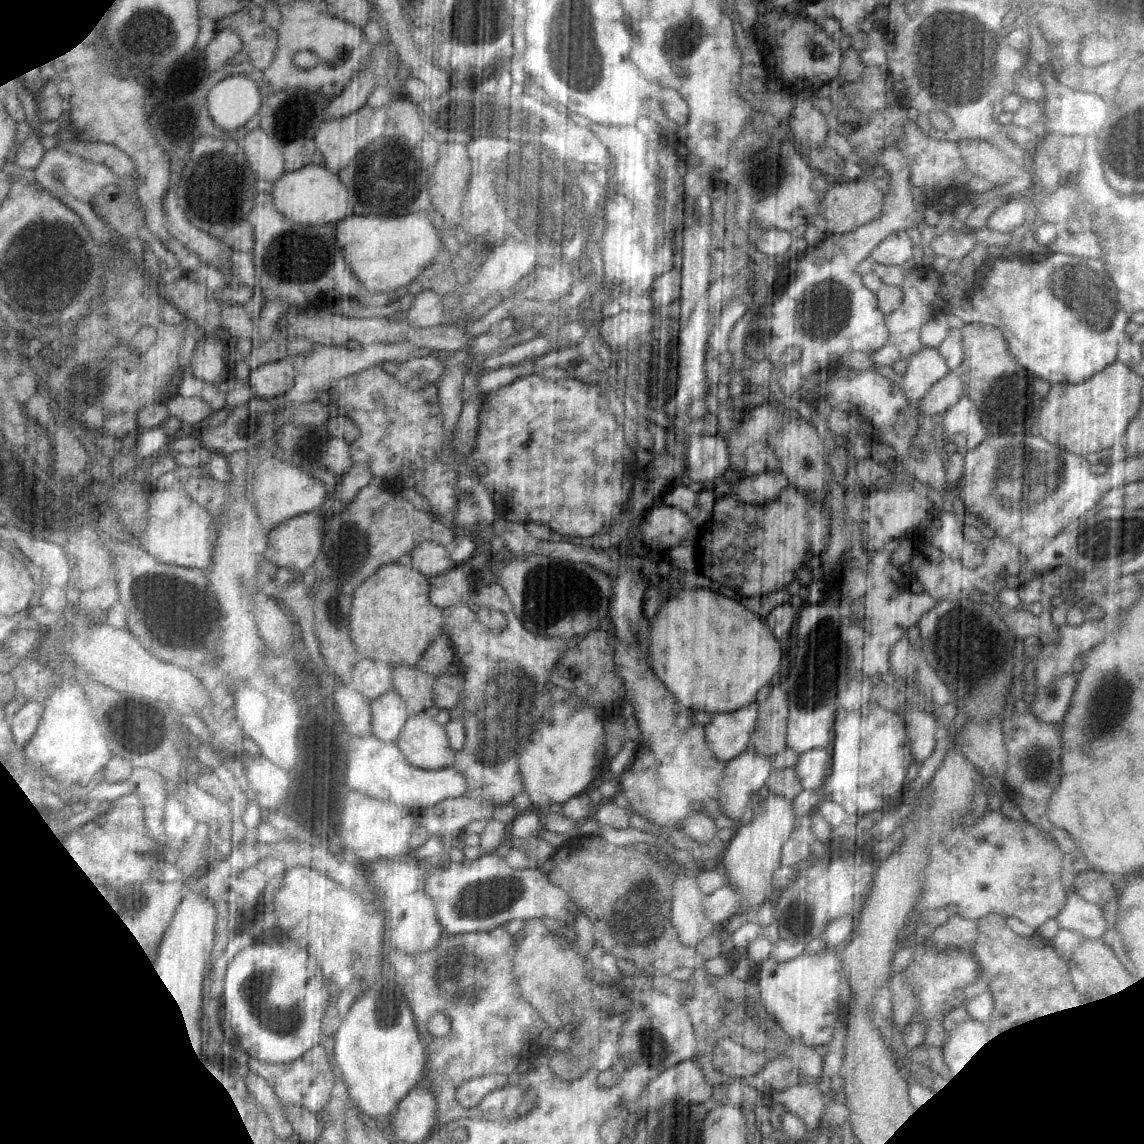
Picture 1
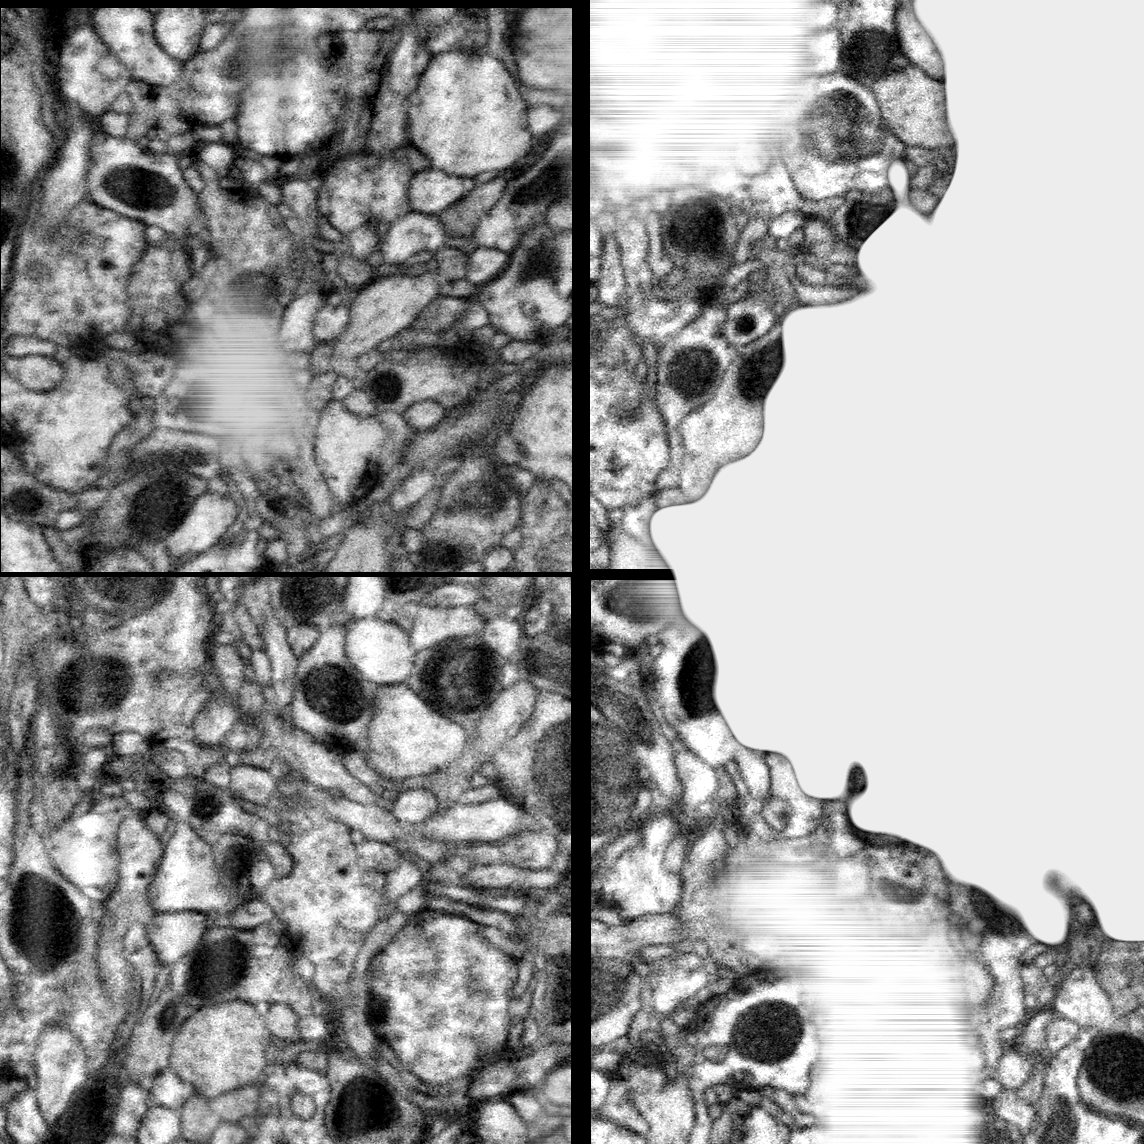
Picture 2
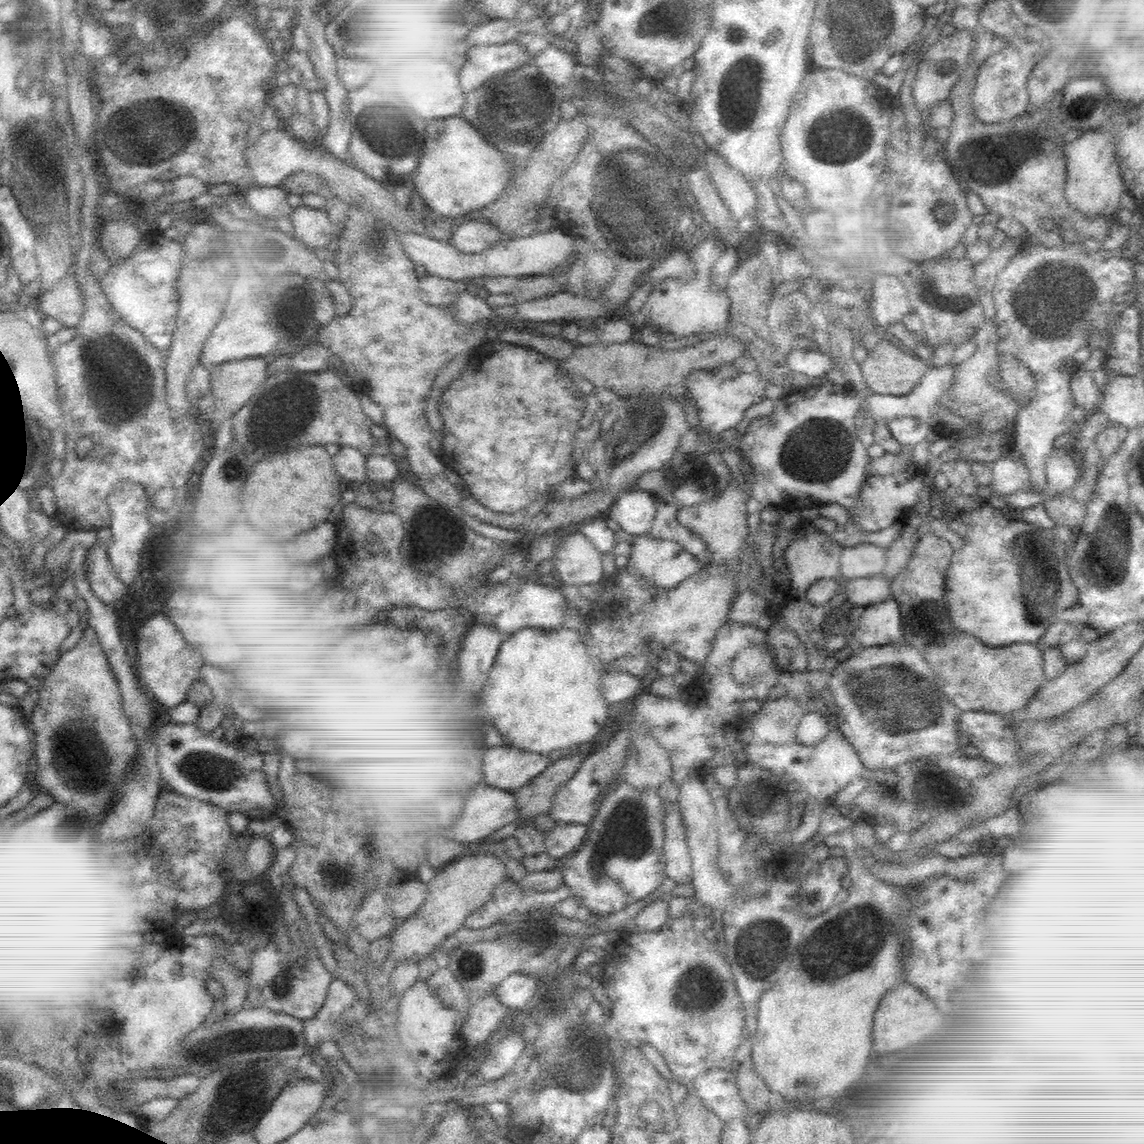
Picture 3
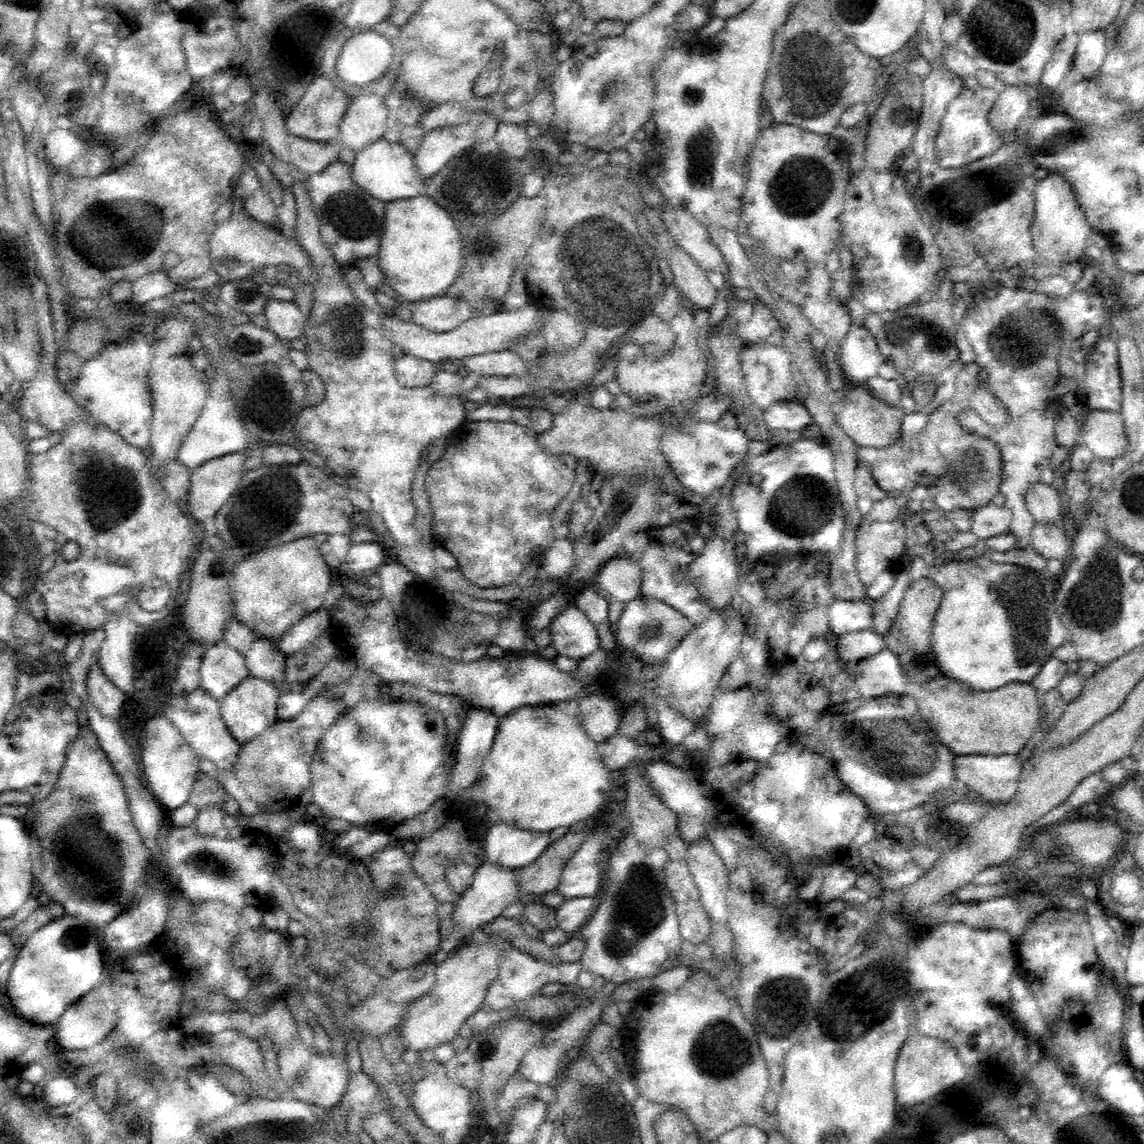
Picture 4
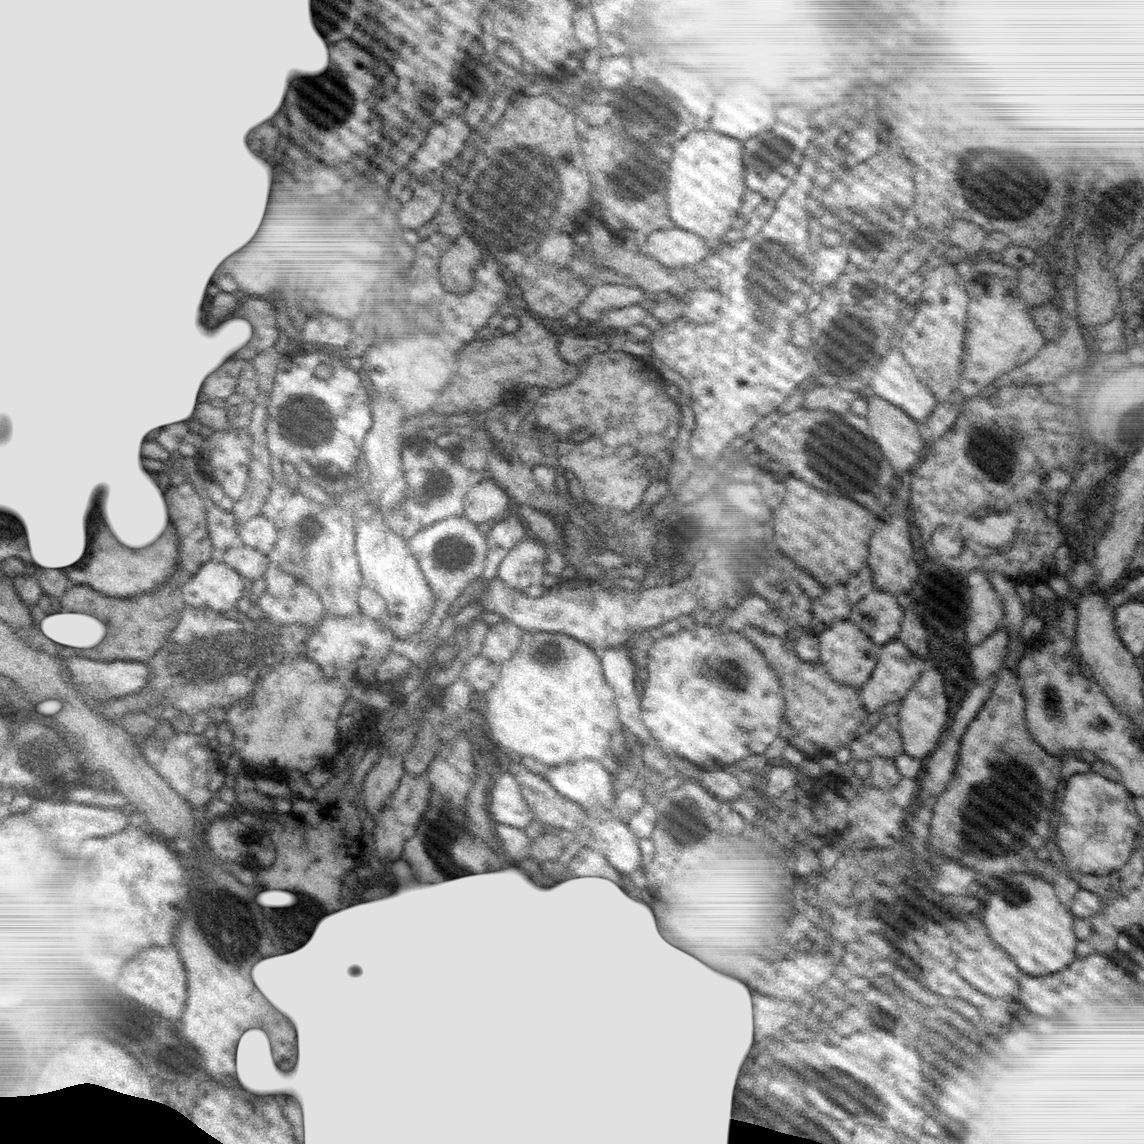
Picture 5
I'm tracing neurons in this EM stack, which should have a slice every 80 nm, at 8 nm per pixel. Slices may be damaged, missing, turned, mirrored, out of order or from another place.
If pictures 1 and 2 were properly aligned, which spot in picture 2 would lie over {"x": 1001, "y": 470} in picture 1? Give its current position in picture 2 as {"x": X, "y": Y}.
{"x": 826, "y": 107}

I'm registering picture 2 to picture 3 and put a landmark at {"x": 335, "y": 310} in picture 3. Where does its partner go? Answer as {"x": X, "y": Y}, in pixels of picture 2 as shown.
{"x": 272, "y": 871}

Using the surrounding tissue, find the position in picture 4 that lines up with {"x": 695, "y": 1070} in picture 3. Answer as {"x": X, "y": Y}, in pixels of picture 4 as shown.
{"x": 721, "y": 1132}

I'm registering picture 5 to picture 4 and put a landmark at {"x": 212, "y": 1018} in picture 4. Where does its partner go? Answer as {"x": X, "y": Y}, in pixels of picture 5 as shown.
{"x": 869, "y": 962}

